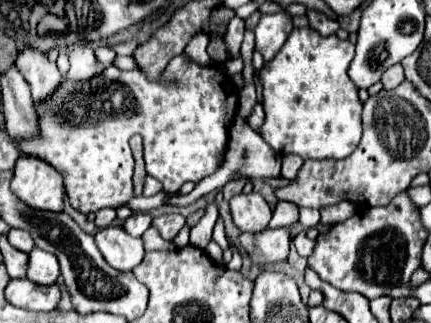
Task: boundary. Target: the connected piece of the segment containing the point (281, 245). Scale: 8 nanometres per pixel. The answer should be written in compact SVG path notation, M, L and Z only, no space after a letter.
M266 228L260 234L242 234L240 244L258 264L276 264L288 258L290 232L288 228Z

